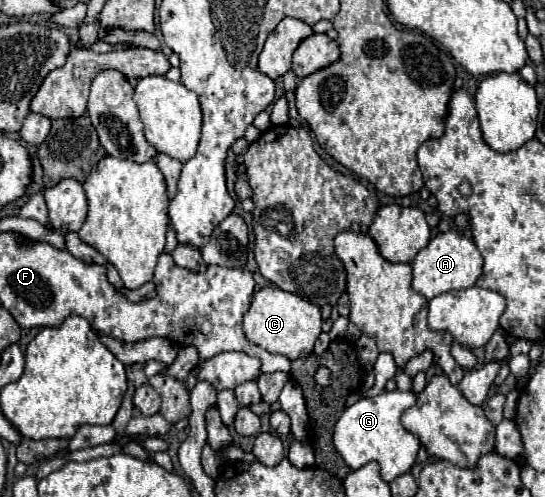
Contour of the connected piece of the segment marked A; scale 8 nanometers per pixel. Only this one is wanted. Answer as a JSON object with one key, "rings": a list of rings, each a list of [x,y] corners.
{"rings":[[[449,230],[449,232],[439,232],[435,238],[431,238],[429,244],[417,252],[411,268],[413,268],[413,288],[427,300],[431,300],[443,292],[473,286],[481,276],[483,258],[469,236]]]}

